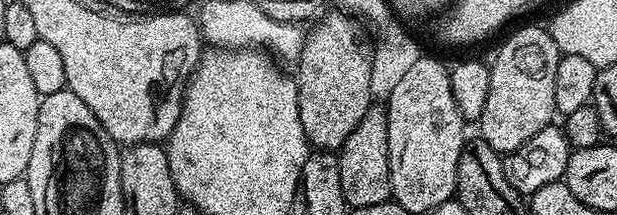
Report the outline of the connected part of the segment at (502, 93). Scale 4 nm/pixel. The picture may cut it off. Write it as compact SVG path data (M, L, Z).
M526 25L518 29L498 49L494 61L489 62L490 78L488 79L488 100L484 103L484 111L476 122L481 140L488 143L497 153L503 155L516 151L532 135L536 135L545 125L555 120L554 96L552 90L556 84L556 63L559 59L558 48L552 39L549 28L538 25Z

